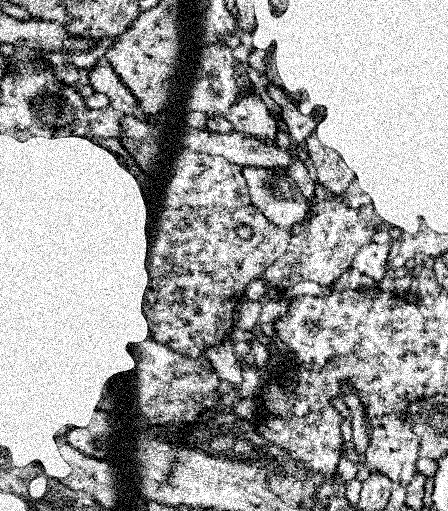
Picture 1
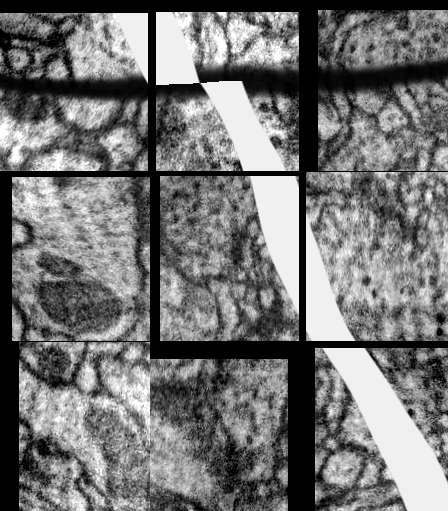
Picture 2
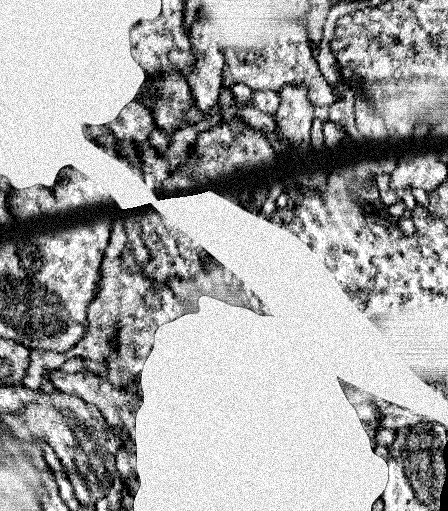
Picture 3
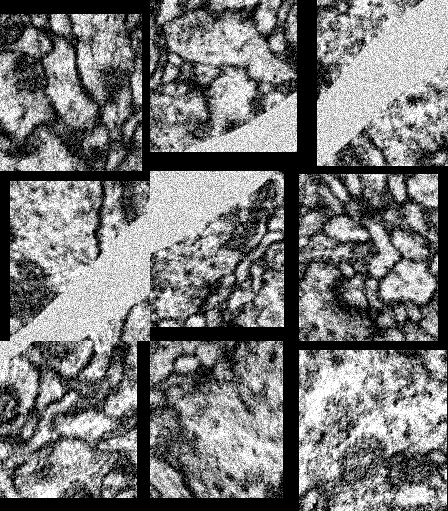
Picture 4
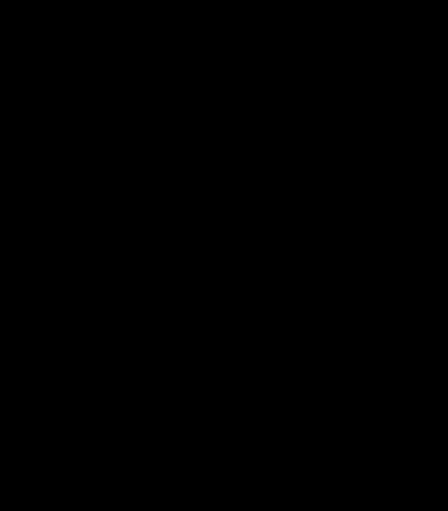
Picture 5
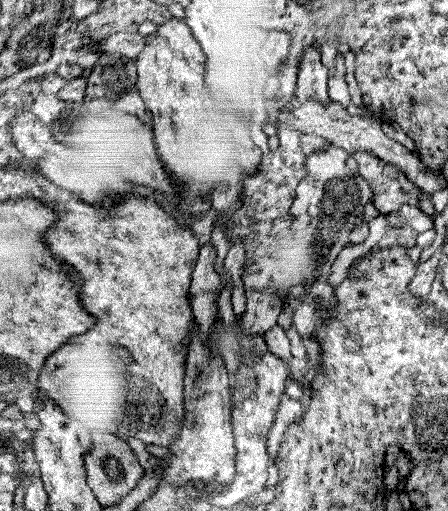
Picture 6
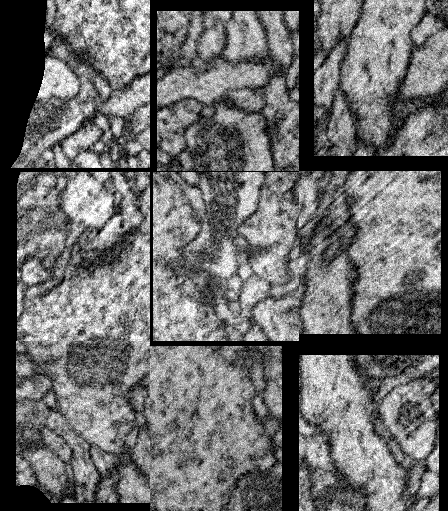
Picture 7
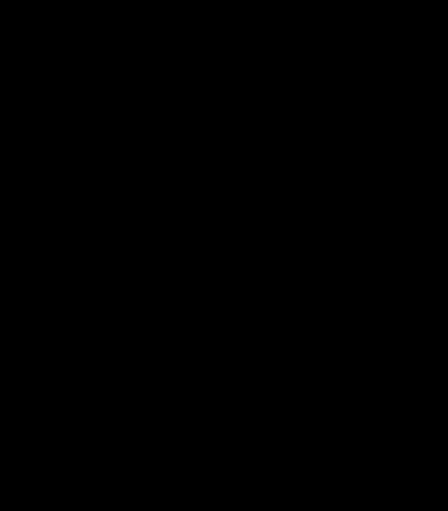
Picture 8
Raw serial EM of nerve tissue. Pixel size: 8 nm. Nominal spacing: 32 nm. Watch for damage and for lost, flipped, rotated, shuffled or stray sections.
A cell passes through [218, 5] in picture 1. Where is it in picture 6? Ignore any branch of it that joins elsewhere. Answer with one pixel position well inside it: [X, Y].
[313, 85]

